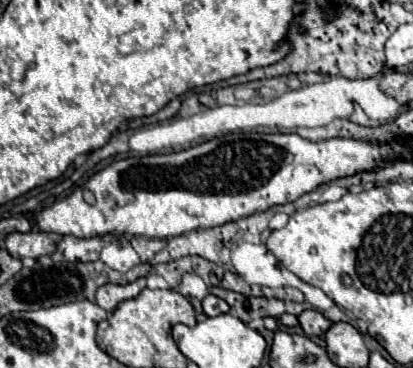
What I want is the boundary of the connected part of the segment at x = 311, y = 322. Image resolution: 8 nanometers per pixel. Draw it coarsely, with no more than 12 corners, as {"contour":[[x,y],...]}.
{"contour":[[305,310],[299,326],[307,336],[323,336],[331,322],[317,310]]}

